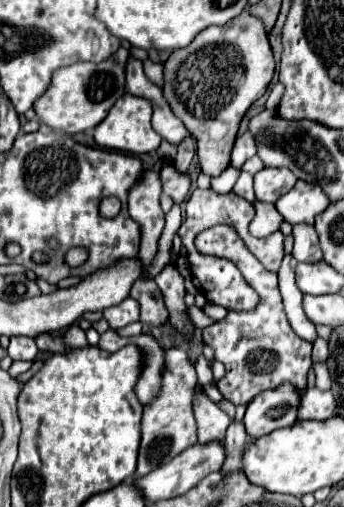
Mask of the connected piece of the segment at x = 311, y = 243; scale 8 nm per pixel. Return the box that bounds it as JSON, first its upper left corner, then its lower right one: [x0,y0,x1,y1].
[292,223,322,263]

